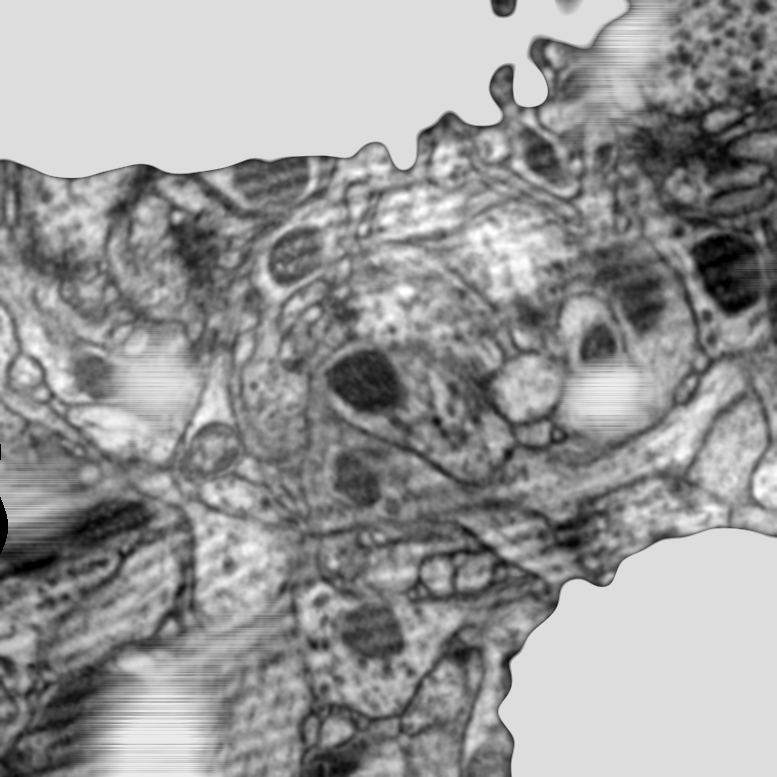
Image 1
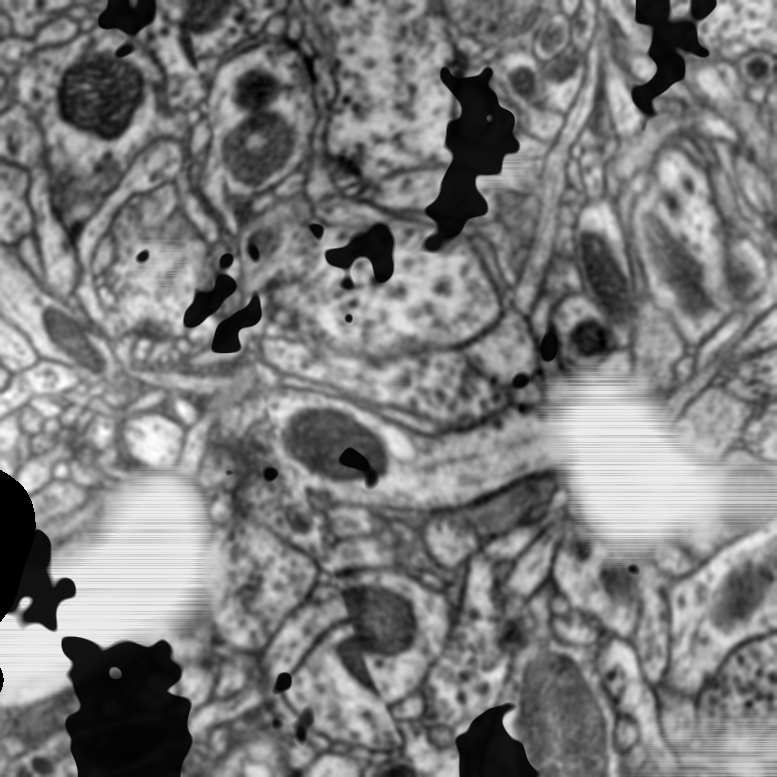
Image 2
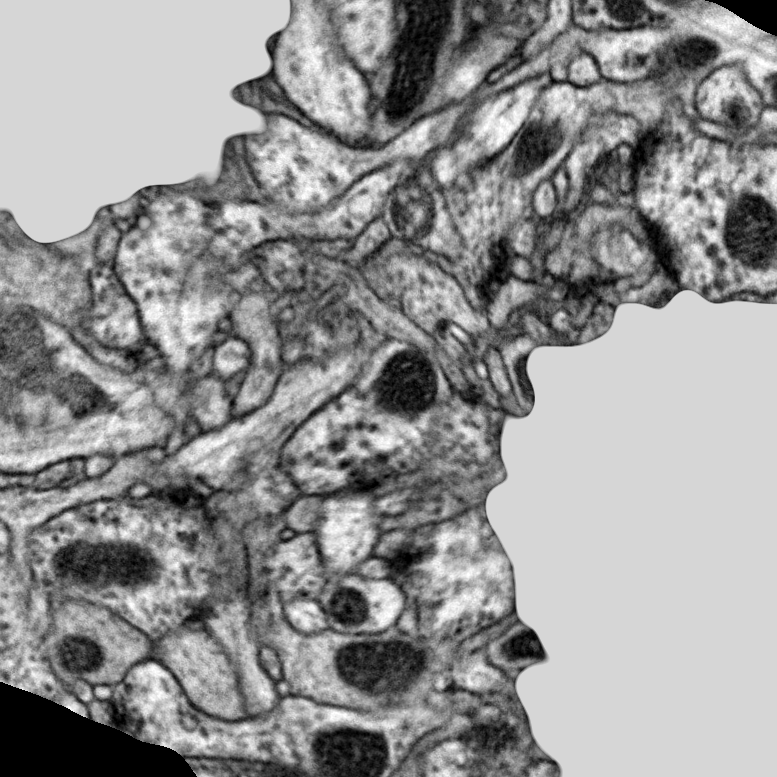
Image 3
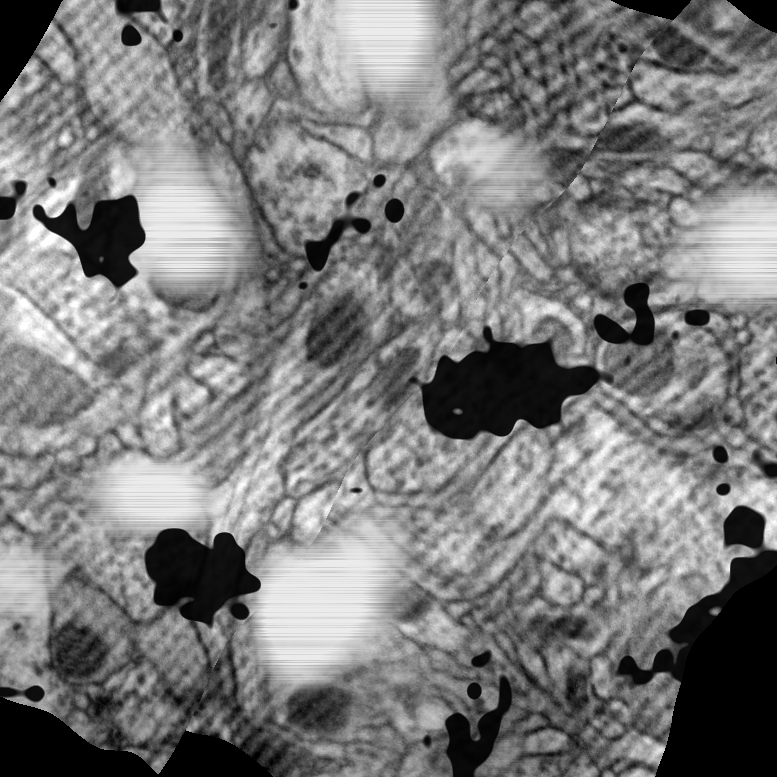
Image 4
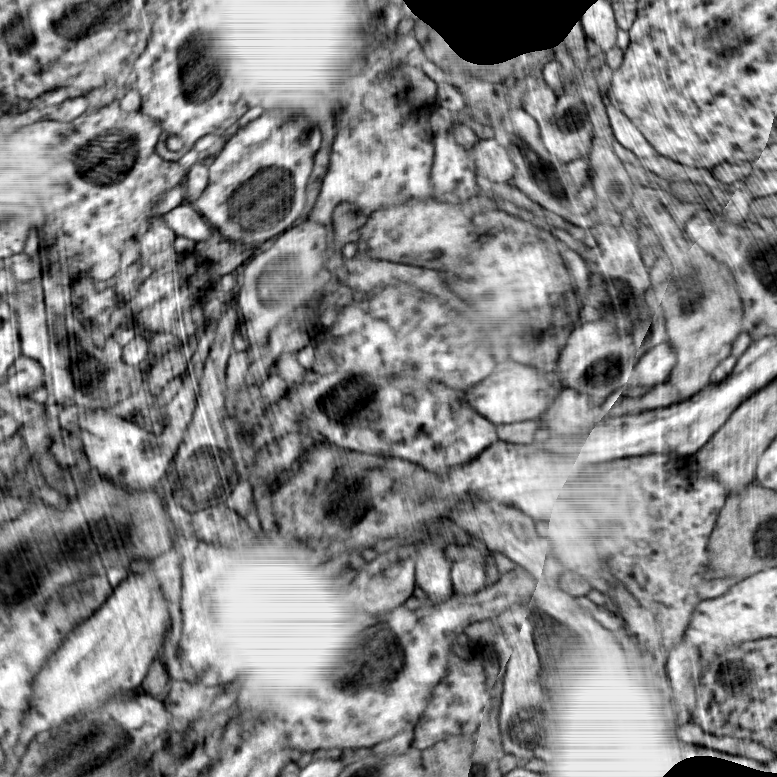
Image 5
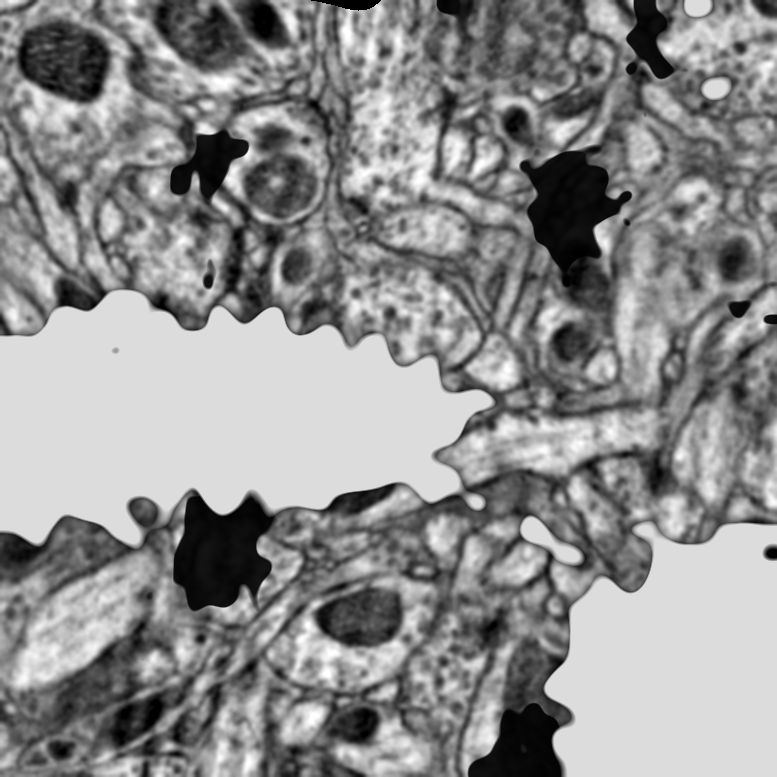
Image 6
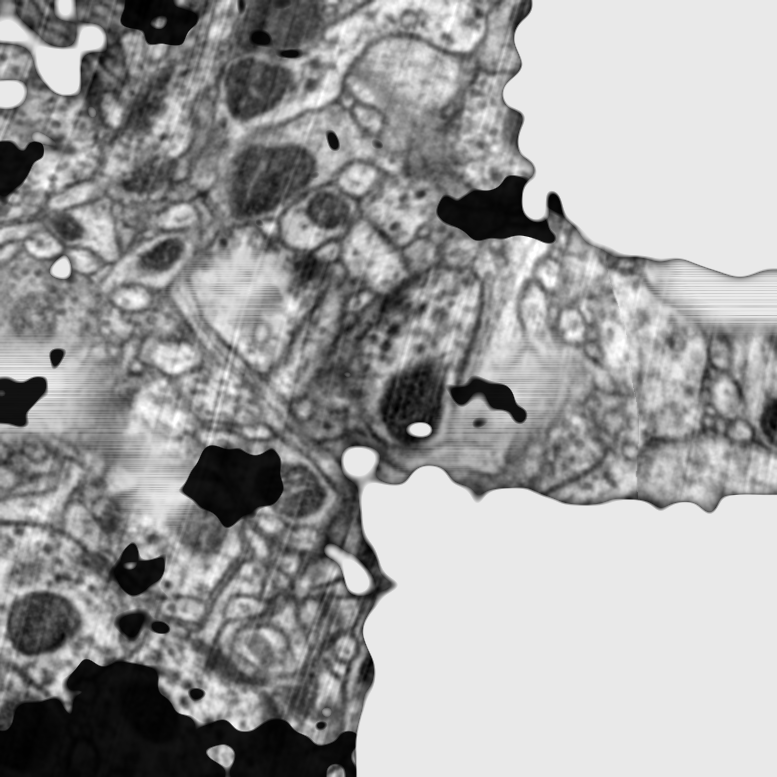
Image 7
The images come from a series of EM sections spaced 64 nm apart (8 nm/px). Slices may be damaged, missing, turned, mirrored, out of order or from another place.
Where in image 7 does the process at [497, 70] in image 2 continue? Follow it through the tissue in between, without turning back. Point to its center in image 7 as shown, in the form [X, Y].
[153, 263]

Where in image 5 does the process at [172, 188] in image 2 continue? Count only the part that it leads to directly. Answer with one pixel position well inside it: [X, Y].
[158, 244]

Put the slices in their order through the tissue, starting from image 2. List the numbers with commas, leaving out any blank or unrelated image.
2, 6, 4, 5, 1, 3, 7

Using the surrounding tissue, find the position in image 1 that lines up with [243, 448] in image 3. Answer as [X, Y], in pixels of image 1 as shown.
[500, 519]

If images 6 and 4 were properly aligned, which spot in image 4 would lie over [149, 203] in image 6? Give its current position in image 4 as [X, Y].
[679, 251]

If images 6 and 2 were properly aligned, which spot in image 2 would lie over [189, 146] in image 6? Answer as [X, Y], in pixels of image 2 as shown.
[184, 158]

